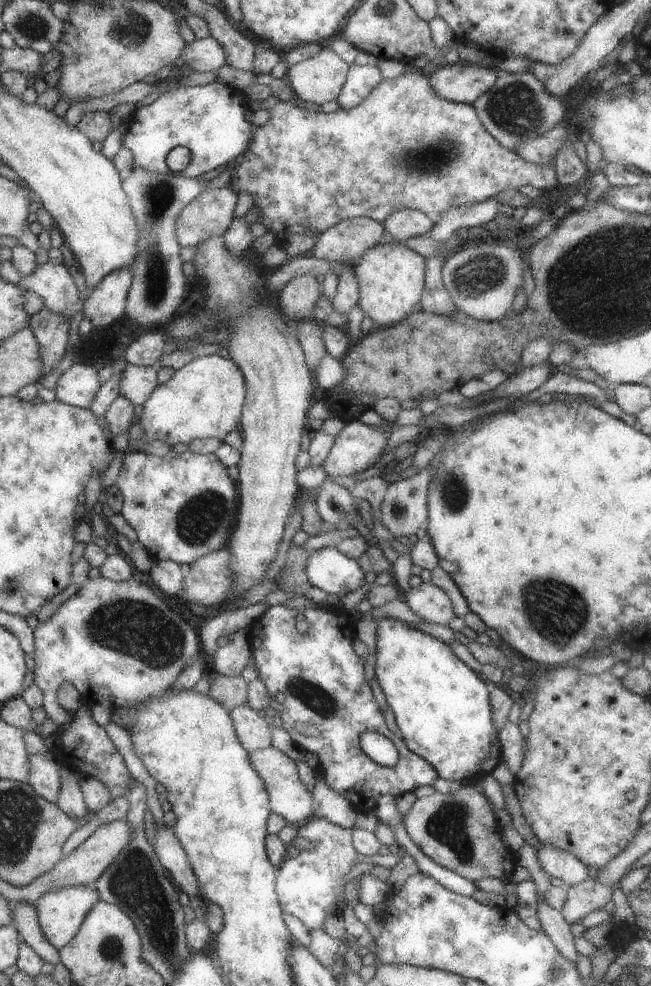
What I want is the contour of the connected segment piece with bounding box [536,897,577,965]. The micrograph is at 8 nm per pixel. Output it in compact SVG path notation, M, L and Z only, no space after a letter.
M538 898L536 903L536 918L540 922L540 928L555 945L555 948L571 962L577 962L577 952L572 943L572 936L570 933L570 924L563 920L561 913L549 906L546 900Z

